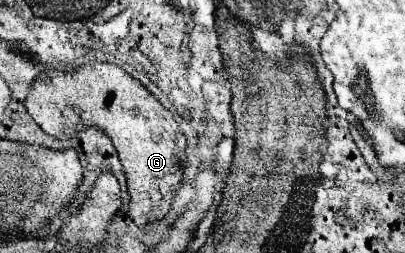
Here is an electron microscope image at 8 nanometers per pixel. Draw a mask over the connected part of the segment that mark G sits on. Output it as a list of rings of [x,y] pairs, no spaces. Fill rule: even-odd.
[[[92,62],[70,74],[46,72],[34,80],[24,106],[52,138],[70,140],[74,138],[74,132],[68,132],[70,126],[92,126],[112,140],[128,180],[130,218],[136,226],[144,228],[170,212],[174,192],[184,184],[186,138],[172,112],[122,68]]]

